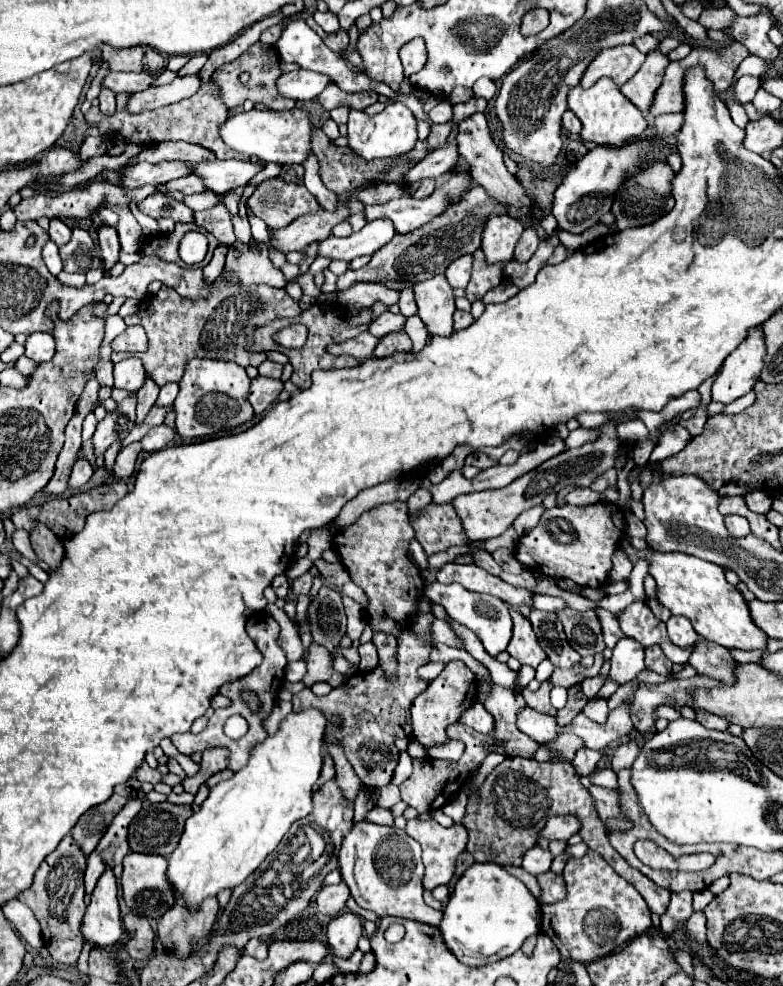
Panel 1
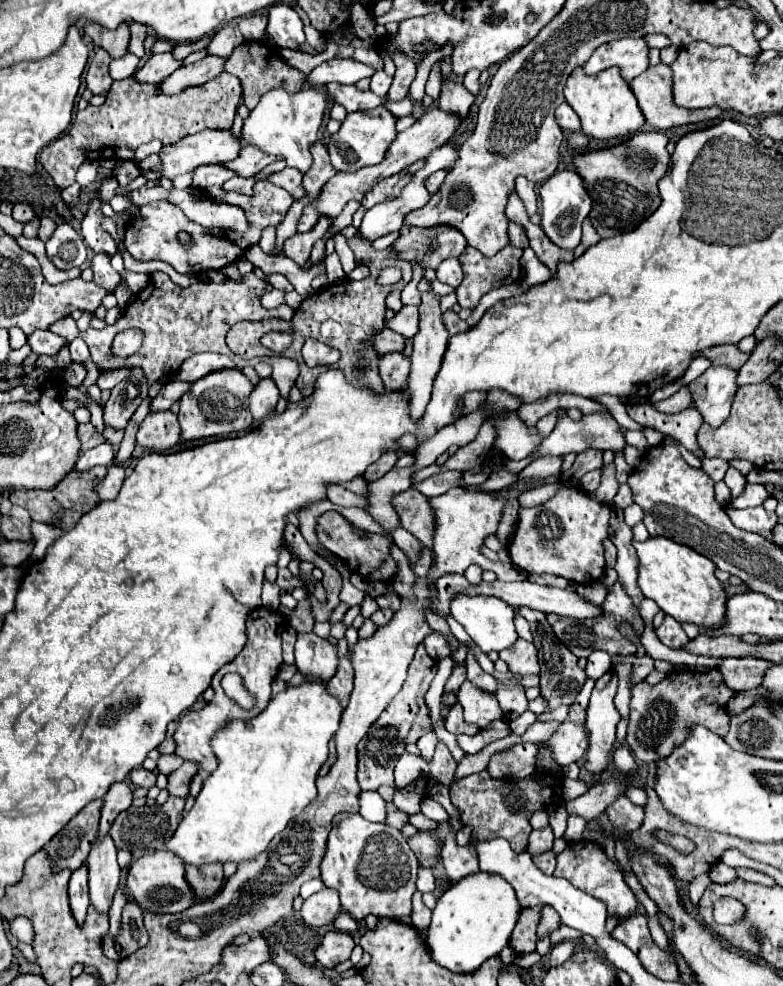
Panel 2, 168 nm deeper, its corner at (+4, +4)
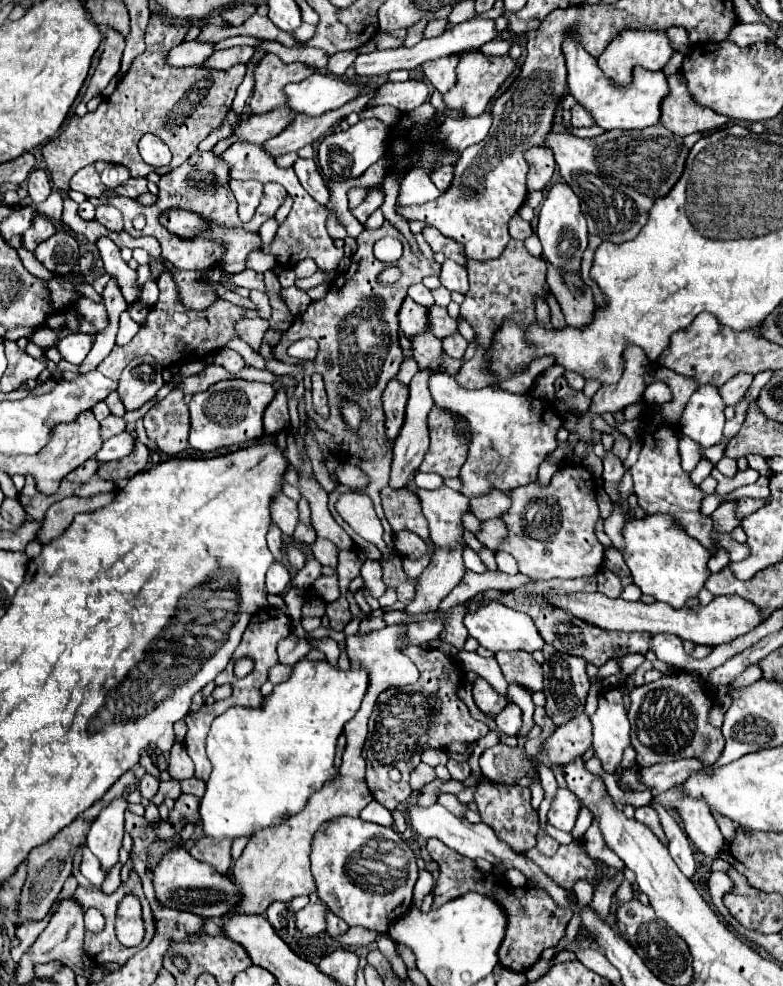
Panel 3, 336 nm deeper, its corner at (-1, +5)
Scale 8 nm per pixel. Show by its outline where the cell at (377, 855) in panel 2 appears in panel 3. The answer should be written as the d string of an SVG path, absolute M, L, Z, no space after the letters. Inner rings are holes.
M349 816L329 820L317 830L311 842L309 860L311 860L311 874L315 878L319 900L335 916L343 918L349 926L363 926L367 930L387 932L389 924L411 908L413 886L417 882L419 868L409 844L393 828L365 822L361 818L349 818Z

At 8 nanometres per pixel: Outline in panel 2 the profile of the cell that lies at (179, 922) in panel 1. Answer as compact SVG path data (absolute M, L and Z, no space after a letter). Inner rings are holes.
M212 863L206 867L186 867L186 881L196 897L196 901L212 899L222 887L222 865Z

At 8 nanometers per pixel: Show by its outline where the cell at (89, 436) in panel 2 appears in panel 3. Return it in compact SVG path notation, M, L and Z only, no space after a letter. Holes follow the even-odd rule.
M111 414L109 418L105 418L105 420L101 422L101 438L107 440L107 438L111 438L111 436L115 436L115 434L121 434L125 428L127 428L127 422L125 422L123 418Z

